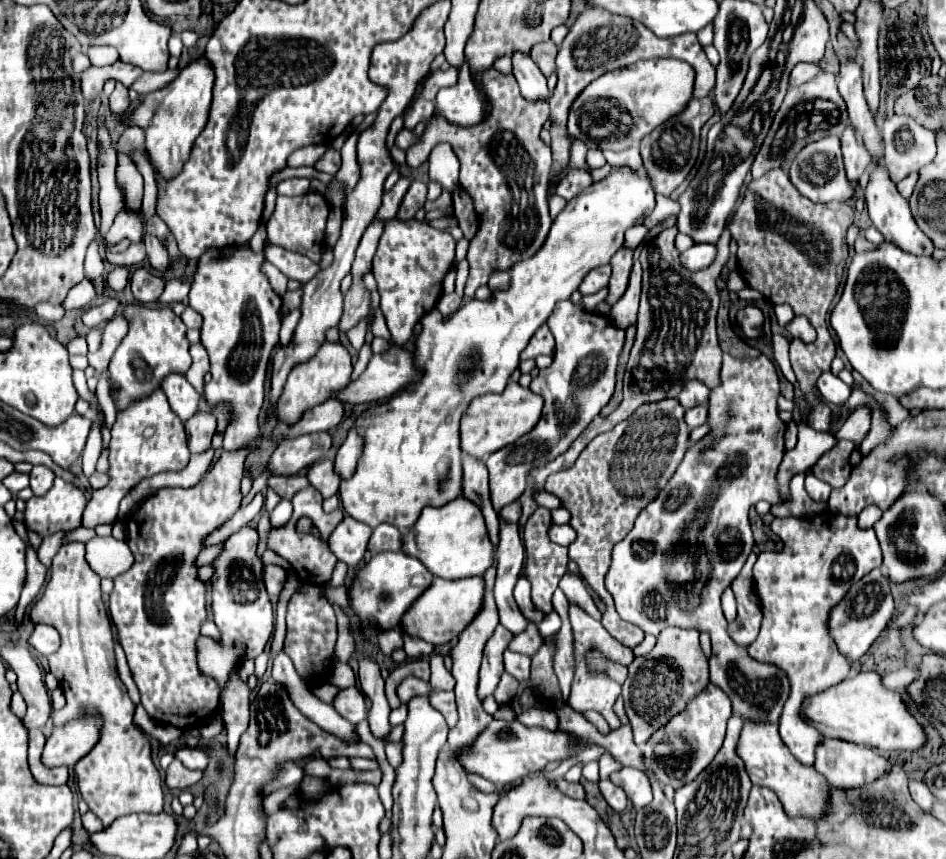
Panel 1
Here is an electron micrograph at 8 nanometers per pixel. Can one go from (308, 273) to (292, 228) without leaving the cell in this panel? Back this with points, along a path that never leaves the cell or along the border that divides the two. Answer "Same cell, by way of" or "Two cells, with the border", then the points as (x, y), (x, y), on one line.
Two cells, with the border (266, 245), (276, 244), (278, 247), (283, 247), (288, 251), (308, 256), (314, 263), (319, 264)

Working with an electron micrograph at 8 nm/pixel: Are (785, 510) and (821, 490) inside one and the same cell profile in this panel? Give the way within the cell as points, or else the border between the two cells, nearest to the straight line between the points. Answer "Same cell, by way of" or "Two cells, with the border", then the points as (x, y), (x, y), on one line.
Two cells, with the border (806, 473), (805, 488), (808, 492), (808, 495), (812, 499), (814, 499), (814, 501), (827, 502)

